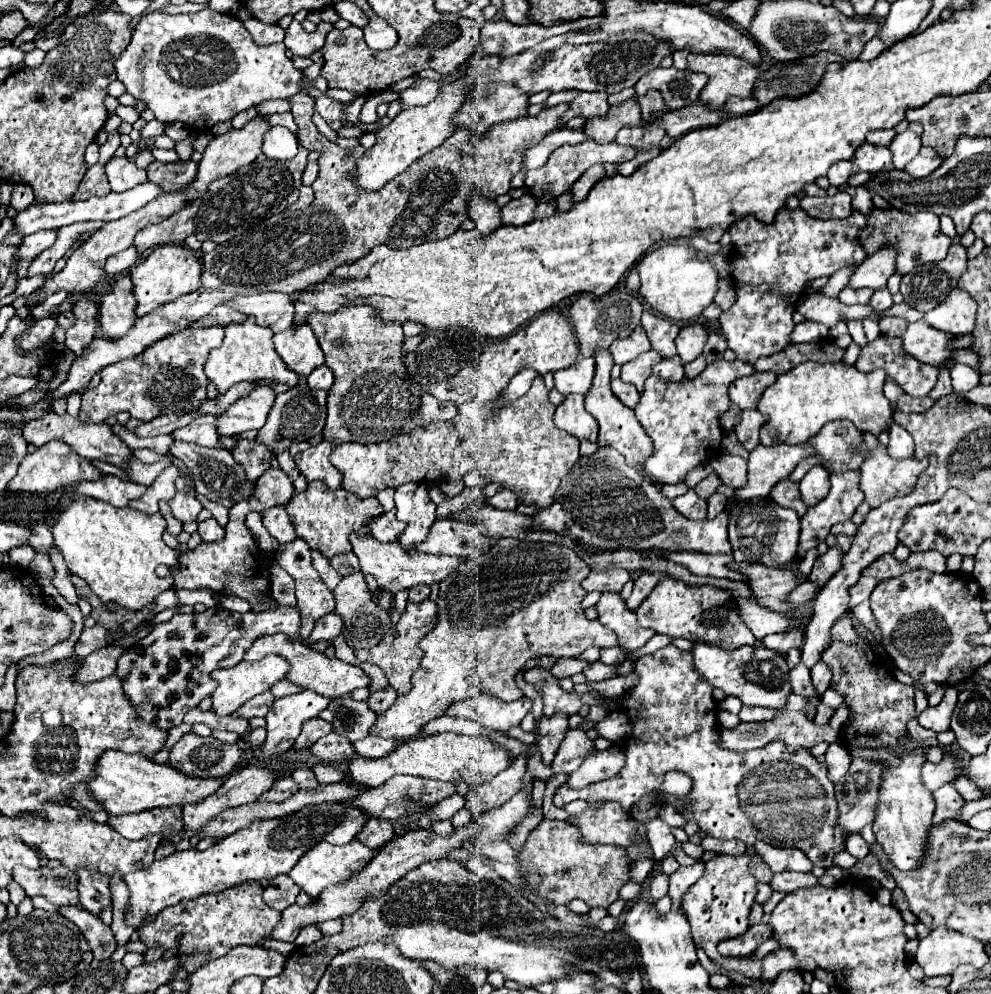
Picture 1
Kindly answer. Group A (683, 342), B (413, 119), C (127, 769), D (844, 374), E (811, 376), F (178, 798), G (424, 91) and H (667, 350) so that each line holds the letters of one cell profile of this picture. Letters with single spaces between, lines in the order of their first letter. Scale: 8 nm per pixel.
A
B
C F
D E
G
H

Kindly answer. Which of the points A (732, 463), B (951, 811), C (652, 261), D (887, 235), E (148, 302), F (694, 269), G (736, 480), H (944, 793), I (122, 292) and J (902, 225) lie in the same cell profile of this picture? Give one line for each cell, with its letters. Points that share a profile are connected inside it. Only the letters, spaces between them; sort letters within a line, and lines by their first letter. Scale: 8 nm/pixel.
A G
B H
C F
D J
E
I

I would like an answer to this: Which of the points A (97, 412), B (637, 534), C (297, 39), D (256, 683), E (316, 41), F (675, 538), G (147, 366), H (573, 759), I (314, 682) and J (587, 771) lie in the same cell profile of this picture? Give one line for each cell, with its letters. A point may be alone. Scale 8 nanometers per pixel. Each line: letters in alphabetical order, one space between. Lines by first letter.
A G
B F
C E
D
H
I
J

